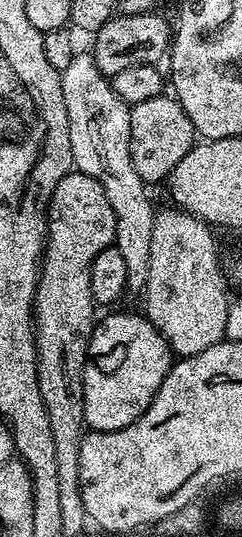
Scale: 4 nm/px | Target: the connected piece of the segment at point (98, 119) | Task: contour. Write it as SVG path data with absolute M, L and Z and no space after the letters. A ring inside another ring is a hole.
M76 52L60 79L75 169L102 184L106 200L110 200L110 208L114 208L114 244L118 252L122 252L122 260L126 260L129 291L143 291L150 272L150 236L154 236L157 211L152 210L152 202L148 199L149 187L142 176L134 172L134 160L130 156L130 108L122 96L114 92L109 75L100 71L91 53Z

